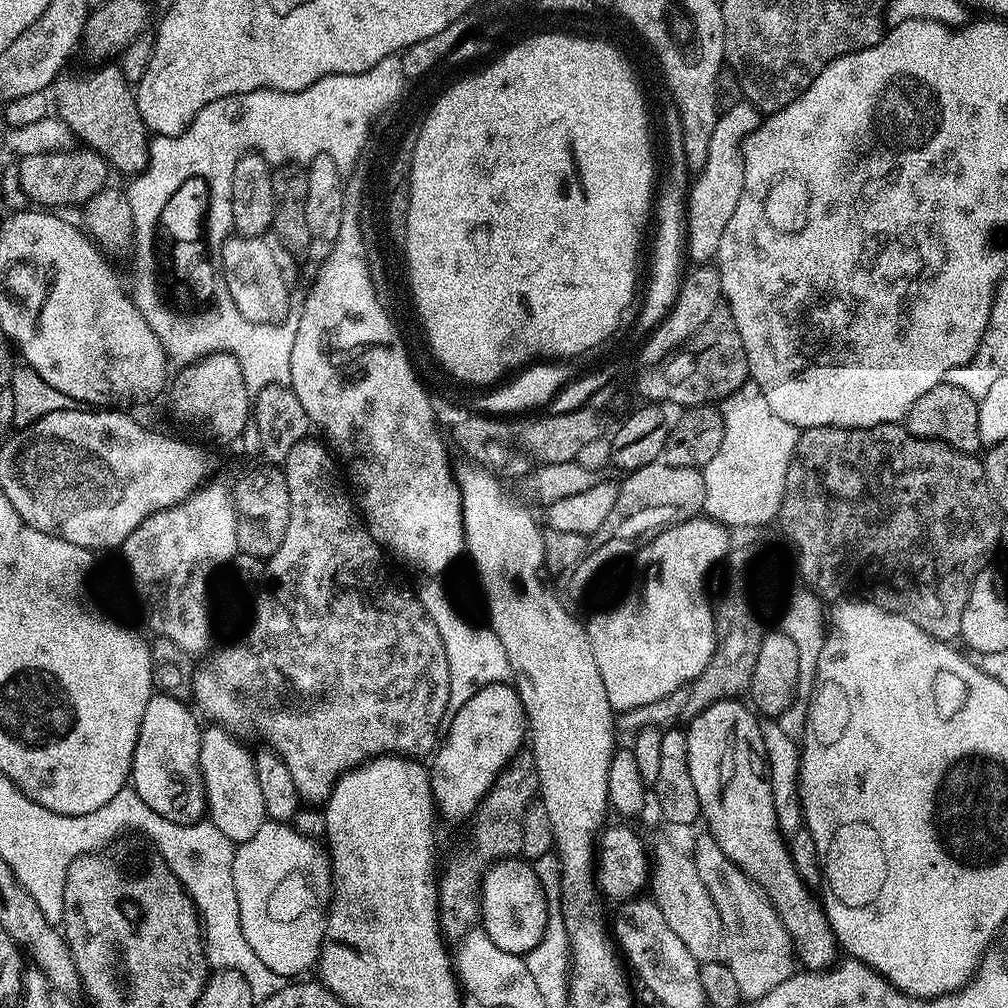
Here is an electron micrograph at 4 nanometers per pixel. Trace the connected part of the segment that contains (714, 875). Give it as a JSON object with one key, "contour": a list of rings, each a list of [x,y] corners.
{"contour":[[[707,830],[701,831],[701,836],[693,842],[690,855],[702,882],[706,882],[710,898],[714,898],[714,906],[718,906],[724,927],[722,956],[738,981],[740,995],[748,1002],[760,1000],[797,971],[796,949],[792,947],[790,934],[786,934],[786,926],[782,926],[768,895],[722,854],[722,846],[714,842]]]}

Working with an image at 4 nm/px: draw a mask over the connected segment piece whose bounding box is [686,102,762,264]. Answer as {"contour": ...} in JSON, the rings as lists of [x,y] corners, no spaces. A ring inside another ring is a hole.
{"contour":[[[747,102],[725,108],[717,115],[714,134],[710,137],[710,147],[706,153],[706,162],[695,173],[691,187],[688,189],[686,256],[689,261],[706,264],[715,257],[718,246],[722,242],[722,234],[726,231],[726,222],[730,222],[730,214],[734,214],[734,206],[738,206],[738,198],[742,198],[744,139],[759,126],[761,119],[760,109]]]}

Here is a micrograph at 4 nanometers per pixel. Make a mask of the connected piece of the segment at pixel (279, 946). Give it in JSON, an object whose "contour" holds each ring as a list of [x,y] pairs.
{"contour":[[[268,820],[234,854],[234,890],[238,894],[238,914],[242,934],[250,942],[250,950],[270,966],[274,974],[285,978],[300,978],[308,967],[320,958],[324,927],[328,921],[328,905],[332,903],[332,861],[323,843],[303,836],[295,826],[279,820]]]}

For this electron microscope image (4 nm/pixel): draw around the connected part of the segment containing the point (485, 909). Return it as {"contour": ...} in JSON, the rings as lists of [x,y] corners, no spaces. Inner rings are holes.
{"contour":[[[520,858],[495,861],[480,882],[480,920],[486,934],[502,950],[525,957],[541,942],[547,924],[547,895],[531,863]]]}

